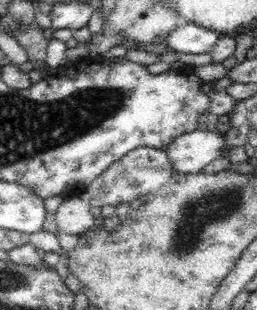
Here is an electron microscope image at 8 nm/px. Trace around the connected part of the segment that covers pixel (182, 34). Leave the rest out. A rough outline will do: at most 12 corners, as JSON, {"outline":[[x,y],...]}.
{"outline":[[196,24],[172,30],[166,46],[201,54],[218,41],[216,32]]}

